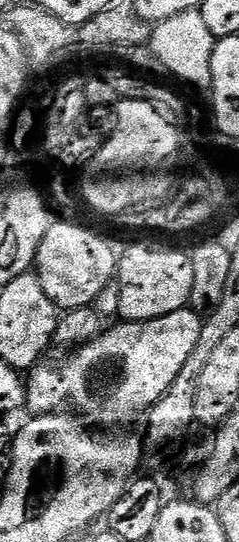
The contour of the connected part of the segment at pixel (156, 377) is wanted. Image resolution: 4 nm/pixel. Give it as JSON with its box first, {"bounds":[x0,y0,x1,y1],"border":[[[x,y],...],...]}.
{"bounds":[25,308,204,428],"border":[[[187,308],[185,310],[177,310],[176,312],[168,312],[168,316],[160,316],[156,320],[148,320],[147,322],[128,322],[128,321],[122,320],[122,321],[119,321],[117,324],[114,324],[114,325],[119,324],[119,326],[114,326],[111,328],[111,330],[110,330],[110,327],[103,329],[102,333],[97,334],[97,336],[94,337],[91,342],[89,342],[88,344],[84,344],[83,346],[77,347],[77,349],[75,349],[73,352],[67,353],[65,355],[66,359],[64,359],[63,362],[59,364],[59,366],[46,366],[47,364],[39,364],[37,366],[35,366],[33,370],[29,371],[28,381],[25,383],[25,385],[26,385],[26,406],[28,407],[28,410],[31,410],[29,413],[31,415],[37,416],[40,414],[56,414],[59,412],[69,412],[69,413],[85,420],[87,423],[93,424],[95,427],[98,427],[98,428],[126,428],[126,427],[129,427],[129,426],[126,426],[129,424],[129,422],[136,421],[138,417],[140,417],[140,419],[141,419],[143,417],[143,415],[145,415],[147,412],[149,412],[149,410],[152,409],[153,406],[156,405],[157,402],[162,397],[164,397],[165,393],[168,392],[168,390],[170,388],[172,388],[173,381],[176,380],[176,376],[178,376],[180,374],[180,370],[182,369],[184,364],[187,363],[188,356],[190,356],[191,353],[193,352],[193,350],[195,350],[196,342],[200,338],[200,332],[201,332],[201,328],[203,325],[203,321],[204,320],[202,319],[202,317],[200,317],[195,310]]]}

